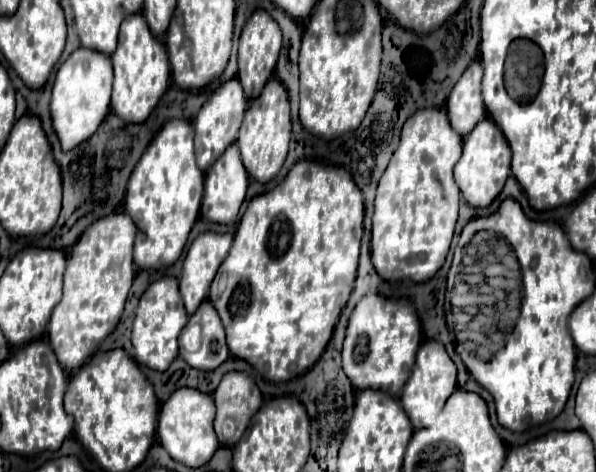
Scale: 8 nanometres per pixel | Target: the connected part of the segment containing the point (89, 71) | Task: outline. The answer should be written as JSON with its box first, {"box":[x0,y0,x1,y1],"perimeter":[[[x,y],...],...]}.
{"box":[50,48,112,152],"perimeter":[[[78,48],[58,68],[52,86],[50,116],[52,116],[52,128],[64,152],[70,152],[70,148],[76,148],[78,144],[82,144],[82,140],[90,140],[90,136],[94,136],[98,124],[102,124],[102,120],[110,112],[110,94],[112,94],[112,64],[108,56],[94,50]]]}

